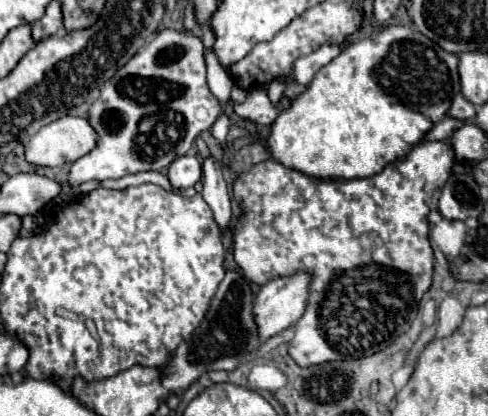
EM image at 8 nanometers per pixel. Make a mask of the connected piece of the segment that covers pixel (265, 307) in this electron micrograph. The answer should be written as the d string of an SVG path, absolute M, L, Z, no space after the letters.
M295 274L289 278L275 278L259 290L253 314L261 340L269 340L291 328L301 318L307 302L307 284L307 274Z

